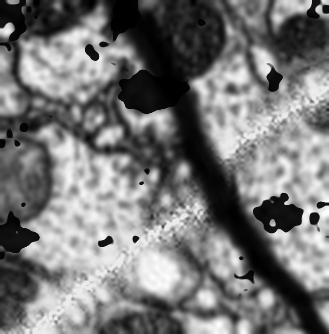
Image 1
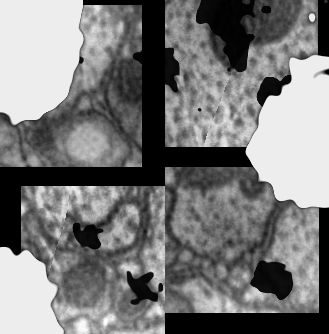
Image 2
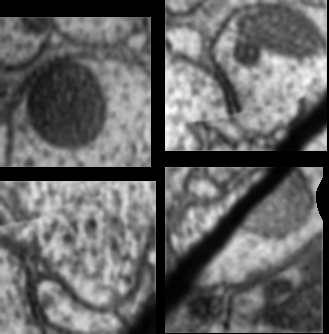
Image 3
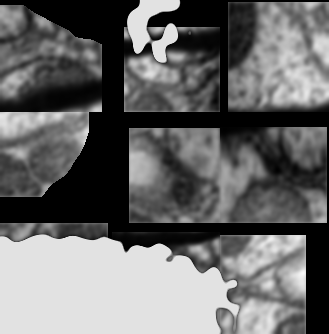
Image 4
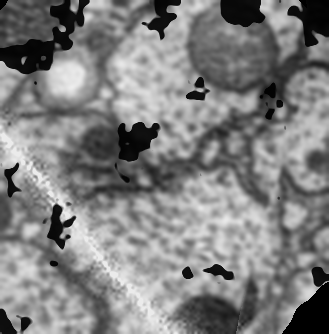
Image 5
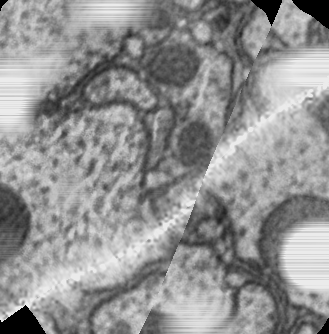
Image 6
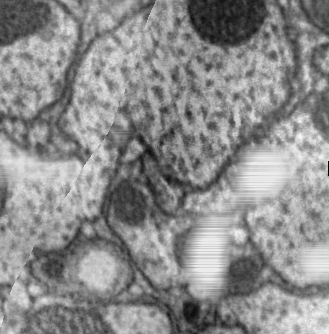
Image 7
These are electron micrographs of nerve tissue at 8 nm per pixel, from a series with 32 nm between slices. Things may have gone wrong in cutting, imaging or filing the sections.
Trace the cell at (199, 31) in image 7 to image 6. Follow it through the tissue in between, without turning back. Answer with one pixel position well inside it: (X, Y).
(51, 205)

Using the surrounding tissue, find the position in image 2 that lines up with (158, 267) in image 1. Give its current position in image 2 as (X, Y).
(89, 135)

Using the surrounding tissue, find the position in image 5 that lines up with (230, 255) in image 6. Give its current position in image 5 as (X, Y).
(257, 118)

